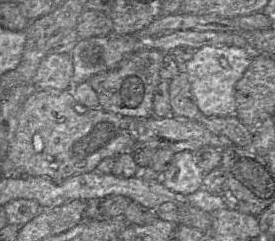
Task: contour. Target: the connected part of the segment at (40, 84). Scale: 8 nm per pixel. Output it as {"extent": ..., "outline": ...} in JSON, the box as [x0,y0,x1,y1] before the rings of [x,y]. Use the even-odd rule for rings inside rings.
{"extent":[33,53,73,90],"outline":[[[49,53],[40,62],[33,84],[36,88],[44,90],[71,90],[73,72],[71,54]]]}

